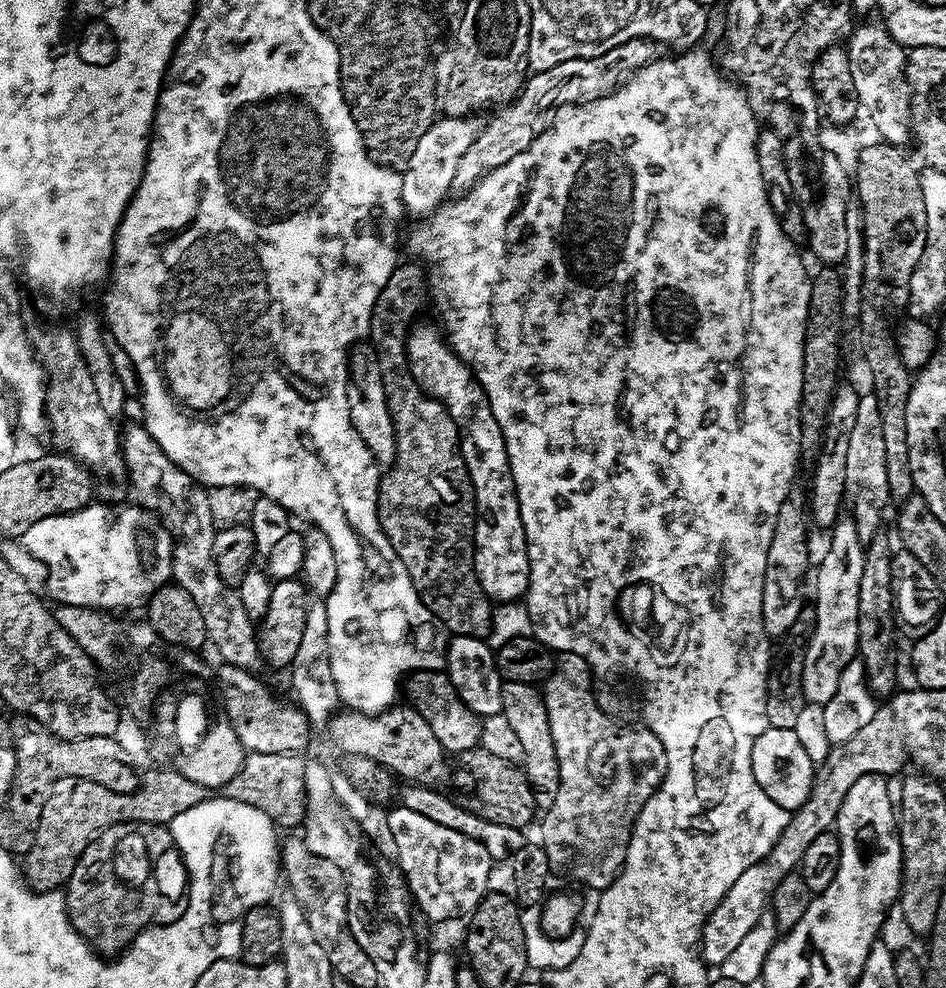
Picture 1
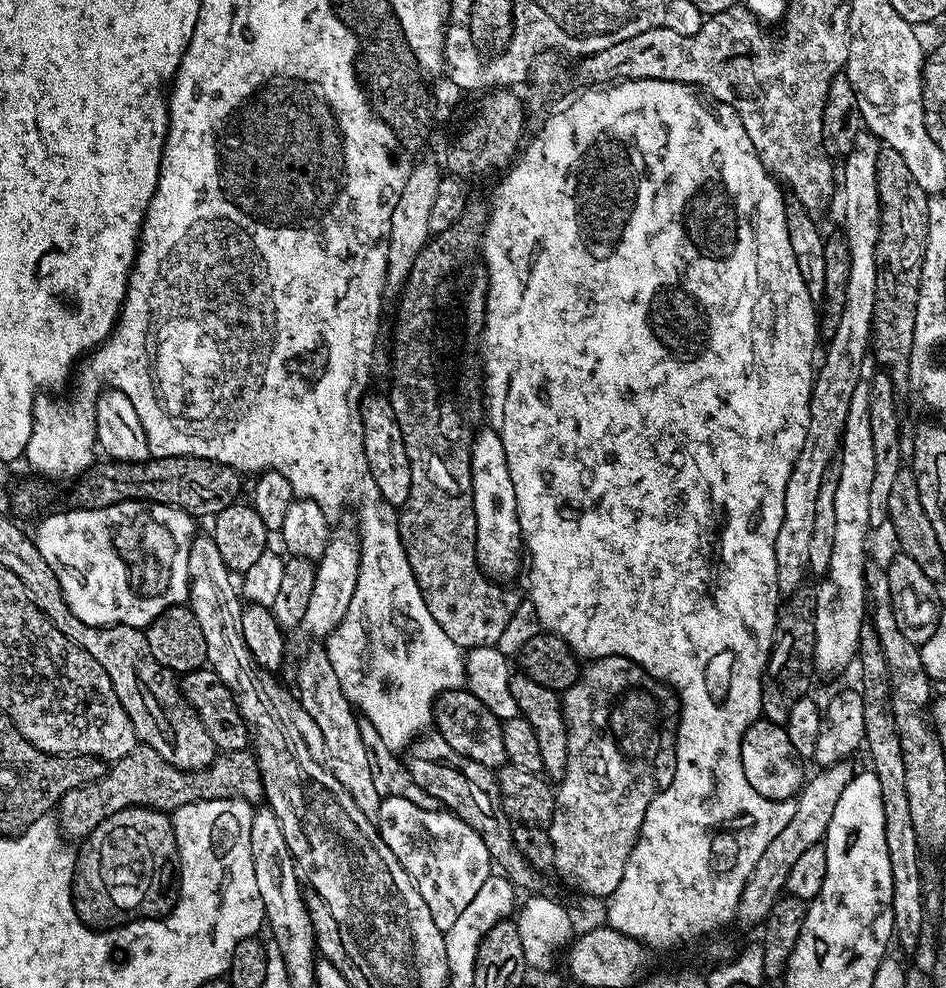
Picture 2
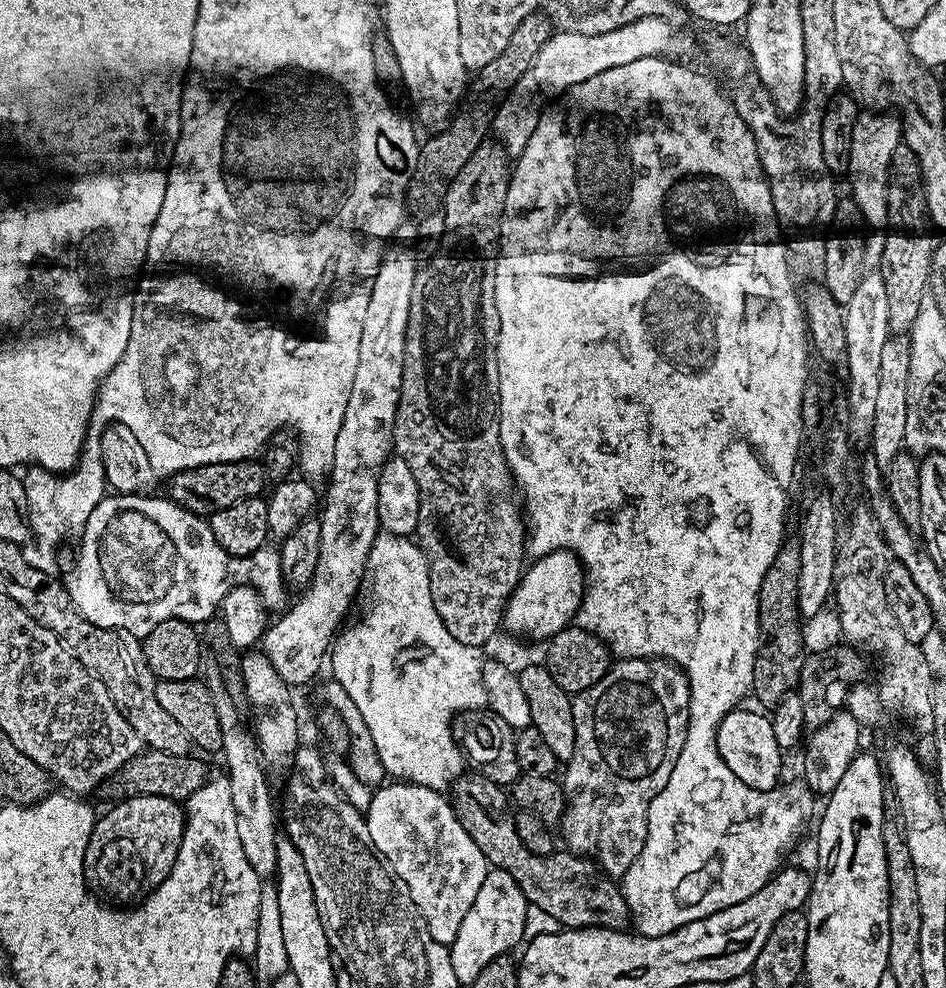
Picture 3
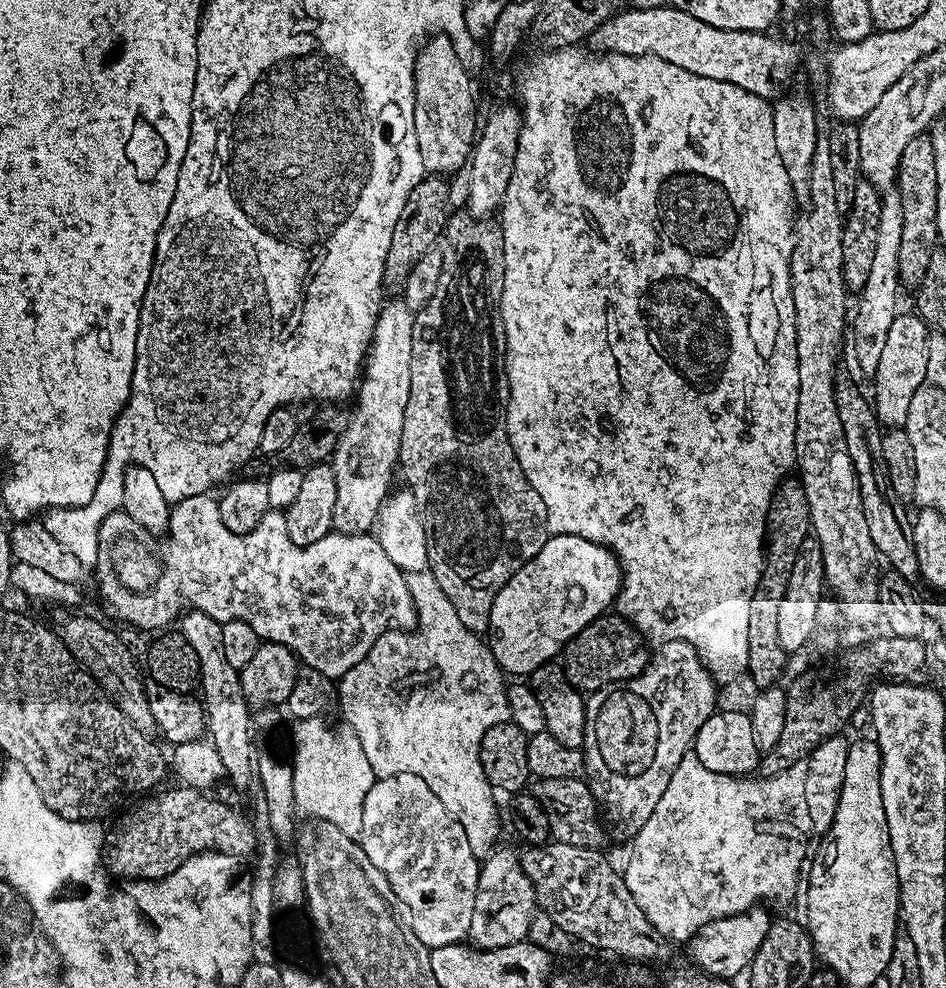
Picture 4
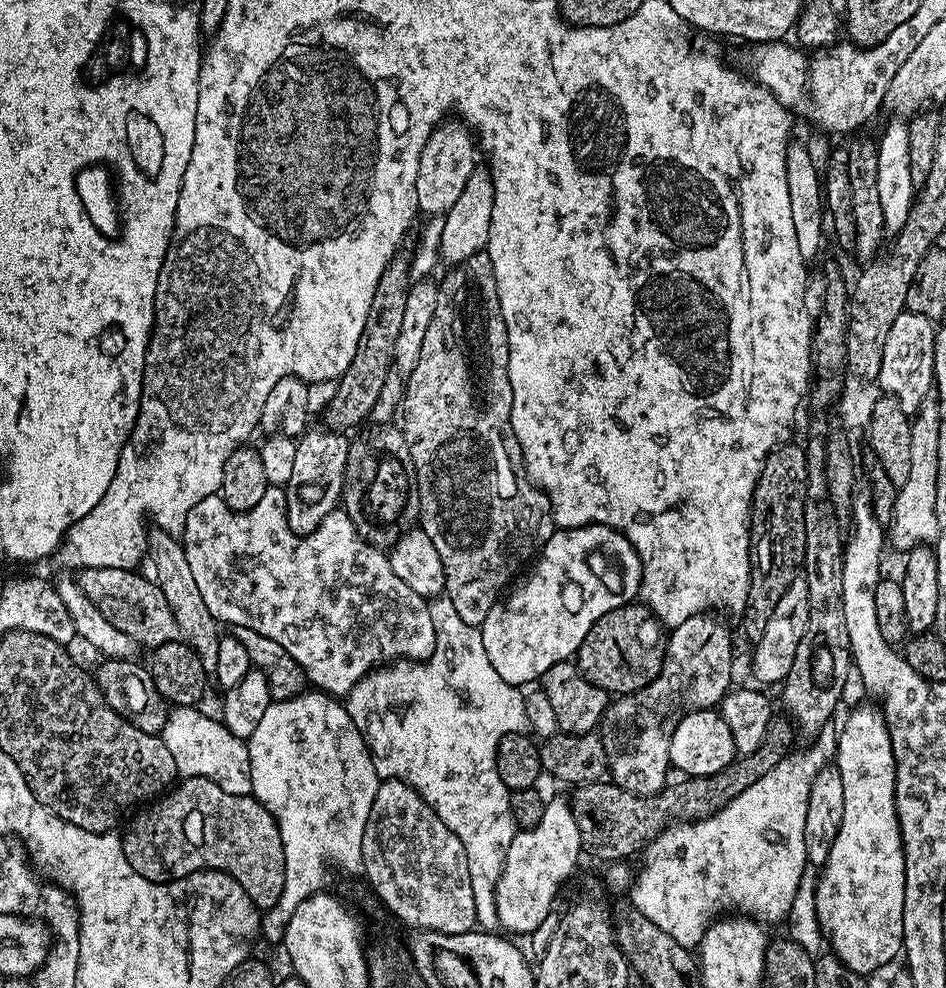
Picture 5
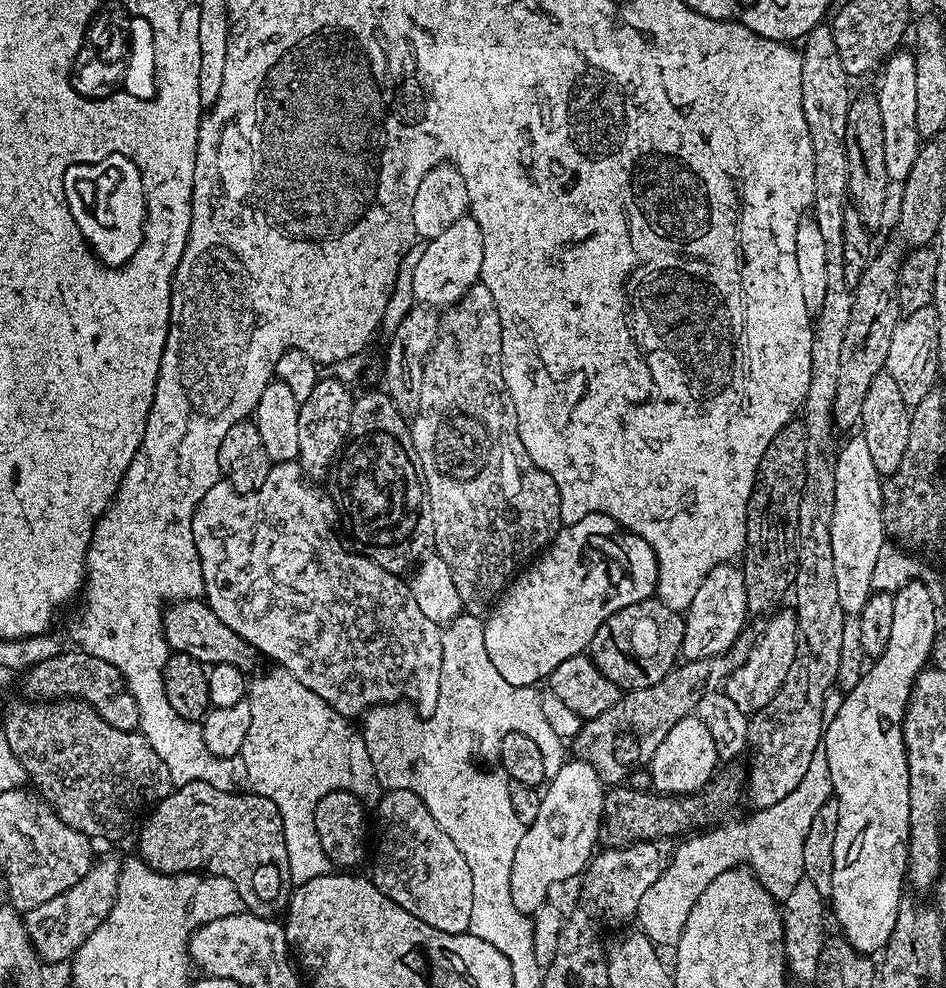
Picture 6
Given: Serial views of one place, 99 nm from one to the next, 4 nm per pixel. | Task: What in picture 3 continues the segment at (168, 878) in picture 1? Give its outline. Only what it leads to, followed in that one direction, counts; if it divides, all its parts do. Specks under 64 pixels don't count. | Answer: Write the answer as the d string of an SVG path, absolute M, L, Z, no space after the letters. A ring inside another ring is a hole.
M141 794L129 796L119 802L121 804L114 805L105 816L103 813L97 819L94 830L88 833L88 845L84 851L84 880L93 893L99 894L108 902L120 902L116 900L123 896L136 896L143 888L154 889L167 878L178 858L186 819L185 809L168 796Z

